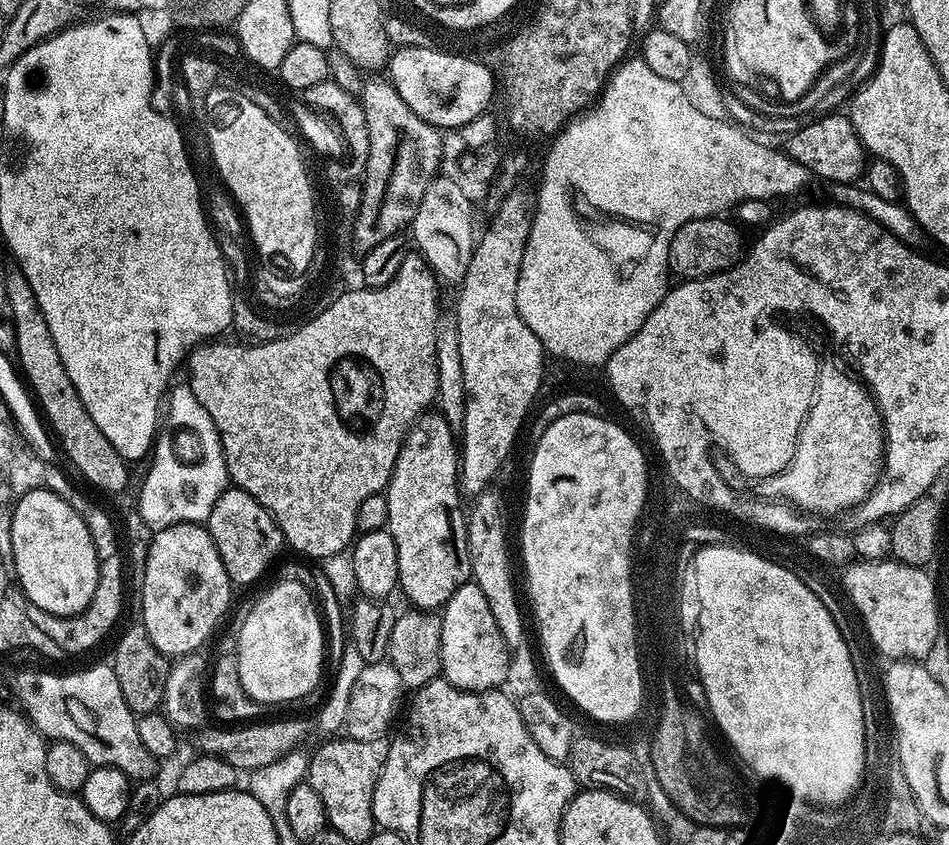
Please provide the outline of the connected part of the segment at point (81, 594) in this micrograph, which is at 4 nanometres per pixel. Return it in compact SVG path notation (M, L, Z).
M35 488L16 503L12 519L14 575L28 600L42 606L49 617L73 616L87 606L94 598L94 586L98 586L100 561L86 522L58 494Z

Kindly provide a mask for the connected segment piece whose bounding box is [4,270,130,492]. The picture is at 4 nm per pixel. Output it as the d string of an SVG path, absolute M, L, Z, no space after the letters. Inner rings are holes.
M18 270L4 280L4 296L8 299L8 312L13 332L16 335L15 363L46 421L47 427L60 439L68 460L93 484L104 492L120 492L128 484L129 461L123 460L110 446L110 441L98 426L94 426L94 418L86 414L86 406L82 398L74 390L70 382L70 374L66 374L66 366L62 366L62 354L58 354L58 346L54 346L54 334L50 334L50 326L46 326L46 318L38 306L38 298L34 298L34 290L30 282Z

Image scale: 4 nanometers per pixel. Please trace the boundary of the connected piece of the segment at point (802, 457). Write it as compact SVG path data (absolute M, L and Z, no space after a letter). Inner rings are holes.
M833 360L819 365L816 396L800 426L792 461L782 472L783 477L769 483L771 488L780 485L783 491L796 496L810 514L850 510L868 496L882 471L884 426L880 410L867 387Z

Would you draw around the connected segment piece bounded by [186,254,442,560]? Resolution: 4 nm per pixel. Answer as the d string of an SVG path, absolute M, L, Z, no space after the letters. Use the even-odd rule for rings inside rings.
M410 254L402 262L402 266L398 266L398 274L394 274L394 278L386 286L381 288L361 287L359 292L346 291L330 306L326 306L317 317L313 318L306 325L302 325L296 332L289 336L282 337L280 340L271 340L268 343L253 343L250 347L243 348L240 344L216 344L220 342L204 342L192 349L186 360L186 368L188 364L188 377L186 383L192 389L194 398L198 398L198 402L202 402L202 410L206 410L206 414L210 414L210 418L214 422L216 432L220 436L220 445L223 447L224 461L226 462L227 474L229 481L237 488L241 488L244 492L255 498L275 518L276 524L280 528L280 532L284 535L285 543L291 546L300 554L308 558L317 558L323 560L336 554L343 553L352 543L356 536L357 510L361 502L374 493L385 491L388 486L390 477L392 476L393 466L397 462L397 456L400 453L401 446L404 444L405 438L408 437L409 430L413 424L429 411L428 407L433 407L436 399L436 383L438 382L438 374L436 373L436 334L438 325L441 323L440 317L440 288L441 285L436 279L435 272L432 271L430 265L419 254Z

